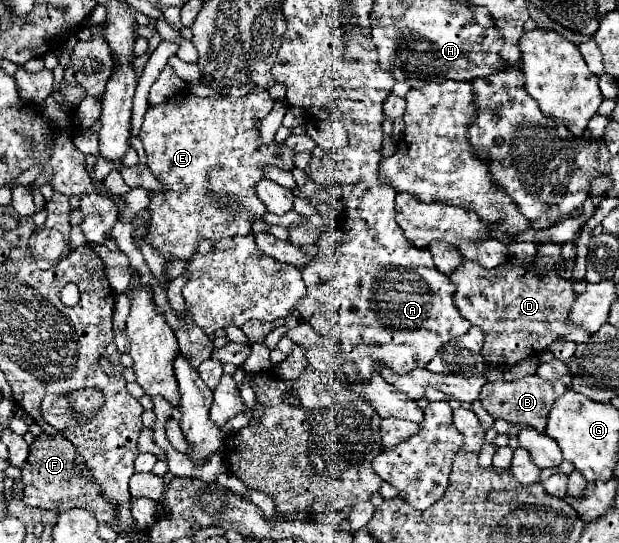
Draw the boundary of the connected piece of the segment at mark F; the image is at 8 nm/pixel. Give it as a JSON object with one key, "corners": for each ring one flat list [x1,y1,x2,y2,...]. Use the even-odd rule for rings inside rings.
{"corners":[[42,433,30,445,30,455,26,465,22,467,24,481,24,503,30,507,42,507,50,511,68,511,74,507,82,507,90,511,100,523,116,525,116,505,112,505,104,493,100,493,100,485,88,477,82,469,76,467,76,447,66,441,60,433,48,435]]}

